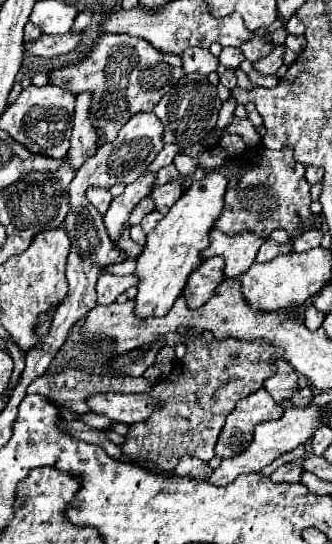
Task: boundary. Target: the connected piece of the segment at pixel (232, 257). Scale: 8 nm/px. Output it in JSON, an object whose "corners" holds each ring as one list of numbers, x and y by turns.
{"corners":[[211,230,209,232,209,246,205,250,201,250,199,256,201,258,221,256,225,260,223,274,233,278,233,276,247,272,247,268,255,262,257,250,263,242,265,242,263,238,259,238,251,232,229,236,219,230]]}

